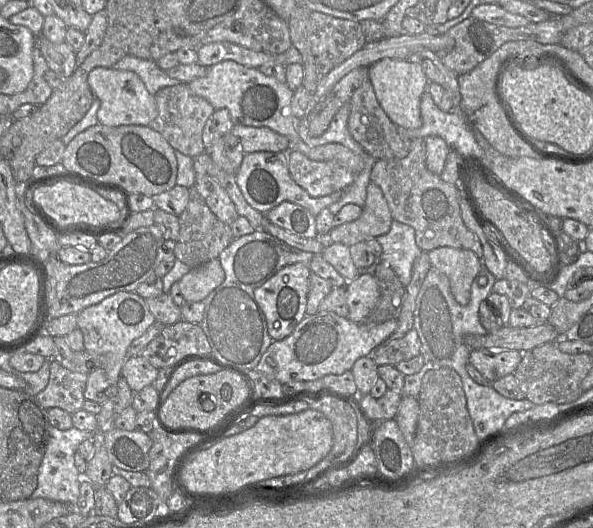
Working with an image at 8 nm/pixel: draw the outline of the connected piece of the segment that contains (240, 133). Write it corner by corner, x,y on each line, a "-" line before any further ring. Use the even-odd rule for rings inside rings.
235,124
231,132
240,140
245,154
258,151
288,152
291,149
288,138
269,127

